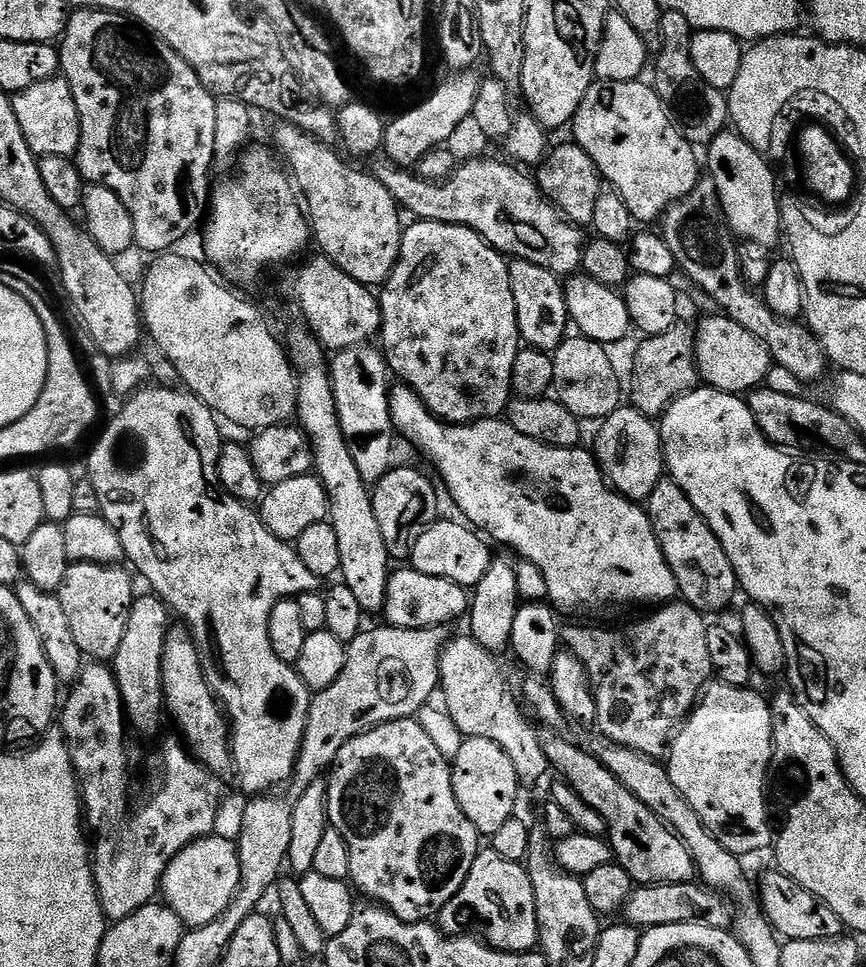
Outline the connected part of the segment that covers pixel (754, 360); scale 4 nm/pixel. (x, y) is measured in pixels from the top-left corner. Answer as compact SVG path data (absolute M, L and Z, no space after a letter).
M715 314L708 316L694 332L696 346L696 366L700 370L701 381L707 387L720 392L747 394L763 385L768 378L768 371L774 366L772 355L766 346L750 330L742 330L738 322L729 316Z

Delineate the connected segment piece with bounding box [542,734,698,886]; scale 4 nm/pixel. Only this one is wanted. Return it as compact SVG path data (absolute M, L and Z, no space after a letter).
M548 734L542 740L544 753L548 759L548 767L553 773L557 772L563 783L572 787L590 806L590 810L598 810L602 822L606 822L608 831L606 839L612 846L615 863L630 874L633 885L646 884L690 884L697 879L696 863L686 850L686 846L672 833L668 825L662 823L649 808L642 806L595 754L588 753L563 740L560 734Z

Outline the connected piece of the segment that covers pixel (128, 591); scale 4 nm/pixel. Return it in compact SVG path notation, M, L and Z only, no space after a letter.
M69 563L58 595L62 611L66 613L66 619L74 630L78 650L82 650L89 661L110 662L118 654L118 646L122 646L126 618L134 599L131 575L133 573L124 566Z

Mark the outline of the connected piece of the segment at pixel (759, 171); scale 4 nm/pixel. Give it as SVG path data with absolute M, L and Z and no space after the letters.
M725 130L719 136L715 136L712 143L707 145L706 152L706 172L718 190L720 208L724 212L728 227L732 229L732 235L741 241L749 240L752 244L761 244L764 248L774 247L782 240L782 229L781 197L776 196L773 165L765 160L759 150L750 146L750 142L746 142L732 130Z

